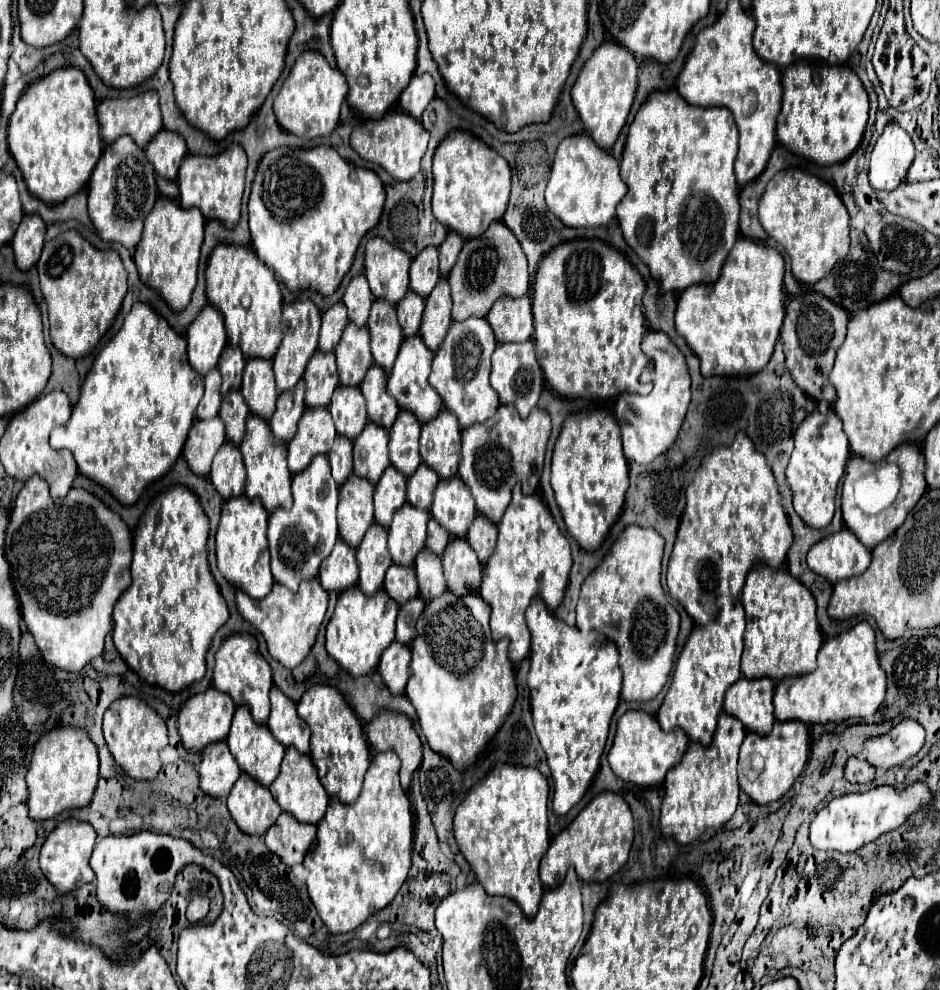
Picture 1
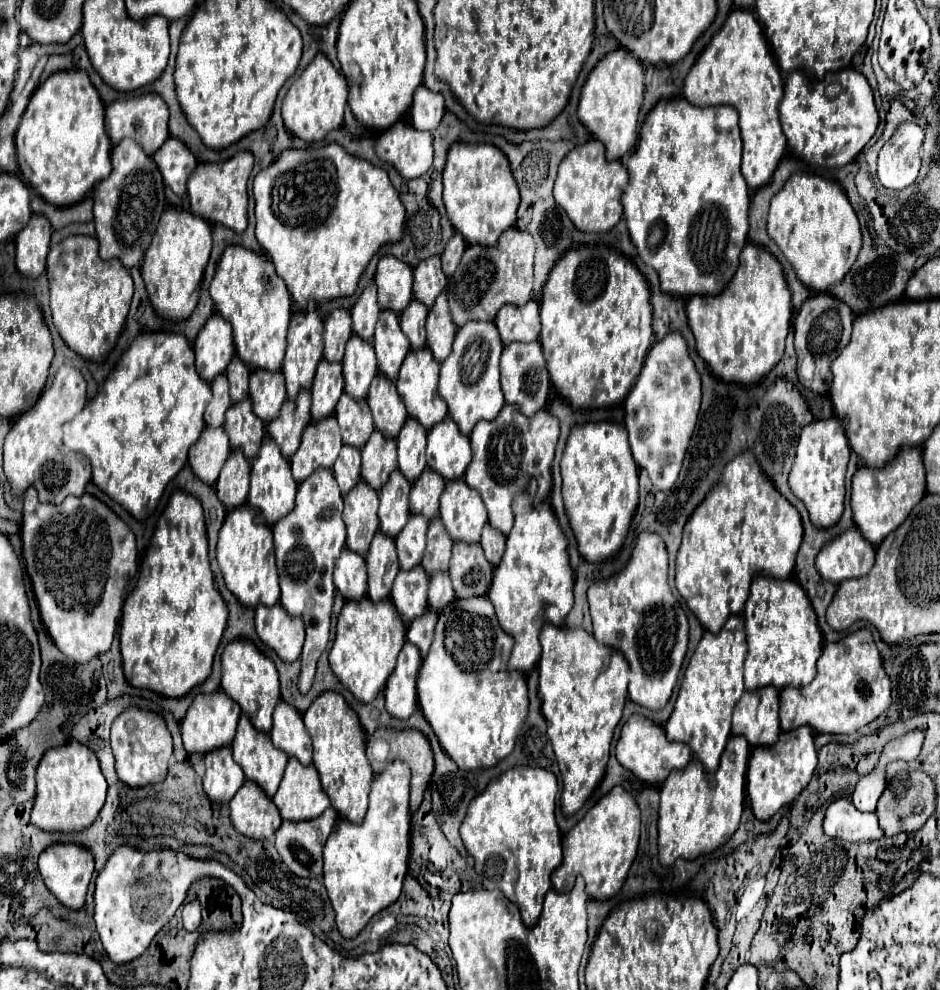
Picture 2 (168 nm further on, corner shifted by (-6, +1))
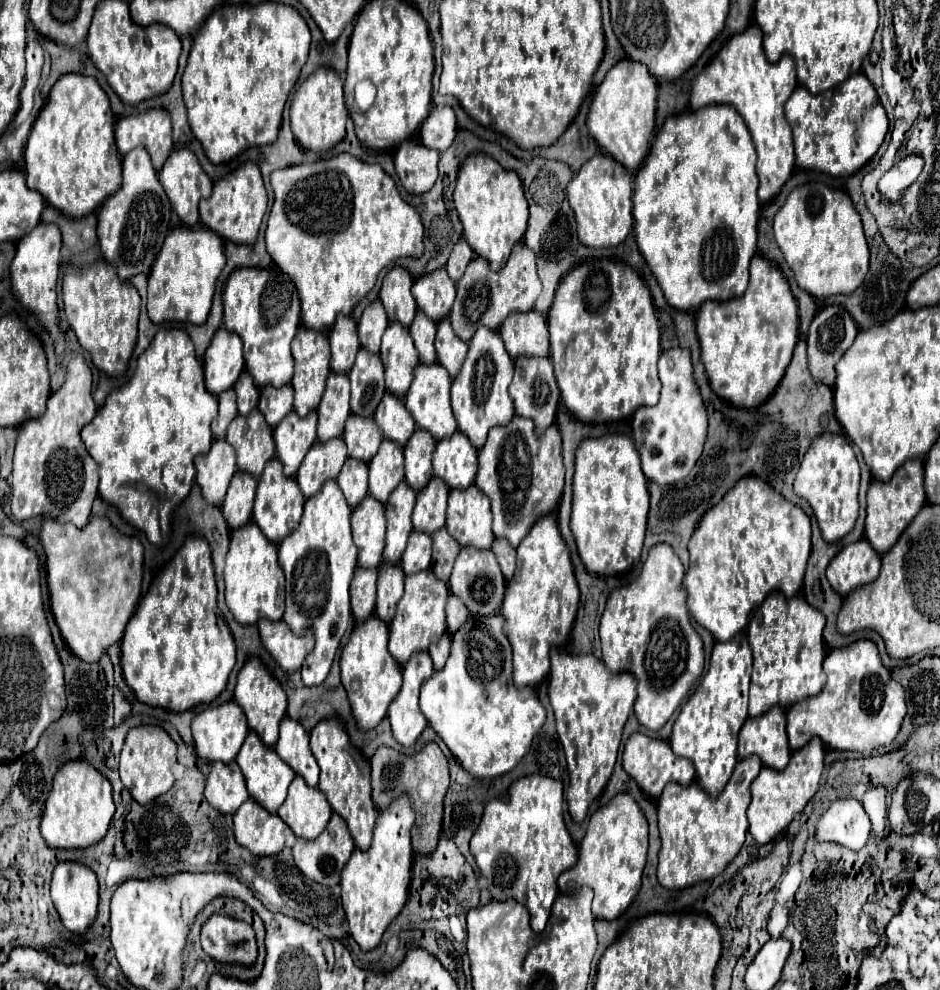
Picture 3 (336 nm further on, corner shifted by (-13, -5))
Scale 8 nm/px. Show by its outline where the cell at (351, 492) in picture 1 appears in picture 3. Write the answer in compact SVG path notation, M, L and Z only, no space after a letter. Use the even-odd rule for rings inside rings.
M372 495L352 511L352 535L358 547L358 567L380 567L386 535L384 505Z

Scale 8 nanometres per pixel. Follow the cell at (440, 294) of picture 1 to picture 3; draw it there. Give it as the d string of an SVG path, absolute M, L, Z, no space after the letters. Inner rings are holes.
M442 319L438 323L438 333L436 333L436 353L438 353L438 363L448 371L452 379L462 369L466 351L468 343L464 343L454 335L448 319Z

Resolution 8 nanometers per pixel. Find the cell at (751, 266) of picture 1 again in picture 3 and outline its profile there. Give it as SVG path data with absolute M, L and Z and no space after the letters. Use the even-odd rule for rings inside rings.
M754 255L750 263L750 283L744 295L726 303L704 303L696 315L696 333L712 391L740 409L762 405L782 381L798 341L798 305L782 271L766 257Z

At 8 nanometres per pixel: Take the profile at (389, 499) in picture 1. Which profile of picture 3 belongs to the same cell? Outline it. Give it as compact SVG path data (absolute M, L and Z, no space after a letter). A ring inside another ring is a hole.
M402 481L390 495L386 503L386 519L388 519L388 533L386 533L386 547L382 563L400 563L402 553L406 549L408 535L412 533L412 509L414 509L416 493Z

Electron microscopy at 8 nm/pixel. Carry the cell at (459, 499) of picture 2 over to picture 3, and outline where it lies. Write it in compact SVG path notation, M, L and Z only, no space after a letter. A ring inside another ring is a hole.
M476 485L450 491L446 519L446 529L462 547L490 549L494 541L490 499Z

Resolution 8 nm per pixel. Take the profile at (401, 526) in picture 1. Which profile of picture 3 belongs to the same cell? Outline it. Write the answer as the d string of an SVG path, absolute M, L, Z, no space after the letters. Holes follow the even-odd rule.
M412 531L406 551L402 555L402 569L406 575L418 573L430 567L430 555L432 555L432 537L420 531Z

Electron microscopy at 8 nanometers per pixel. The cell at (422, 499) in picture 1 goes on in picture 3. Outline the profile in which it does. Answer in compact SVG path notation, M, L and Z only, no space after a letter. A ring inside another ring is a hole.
M436 477L430 479L428 487L418 491L416 505L412 511L414 529L432 535L434 531L444 527L448 493L450 493L450 487L442 479L436 479Z

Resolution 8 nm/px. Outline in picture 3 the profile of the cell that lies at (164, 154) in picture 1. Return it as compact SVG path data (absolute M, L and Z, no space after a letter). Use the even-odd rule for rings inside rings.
M188 149L174 151L158 173L158 179L180 221L194 227L198 223L200 199L212 195L212 181L202 171L196 155Z

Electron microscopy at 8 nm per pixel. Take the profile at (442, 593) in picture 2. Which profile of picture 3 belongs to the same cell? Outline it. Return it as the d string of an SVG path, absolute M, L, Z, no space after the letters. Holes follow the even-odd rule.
M456 595L448 597L446 613L448 613L448 633L458 631L458 627L462 627L462 623L466 623L466 619L470 617L470 611L466 609L466 605Z

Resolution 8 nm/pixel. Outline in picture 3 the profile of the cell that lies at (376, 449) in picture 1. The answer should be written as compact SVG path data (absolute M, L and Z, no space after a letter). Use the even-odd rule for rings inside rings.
M384 439L368 467L370 467L370 495L376 497L380 503L386 503L388 495L404 479L402 447L390 439Z

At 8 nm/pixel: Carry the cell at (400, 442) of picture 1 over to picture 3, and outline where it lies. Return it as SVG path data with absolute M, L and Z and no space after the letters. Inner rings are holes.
M416 429L410 441L404 447L404 469L406 469L406 483L414 491L422 491L426 483L432 479L432 453L436 441L428 431Z

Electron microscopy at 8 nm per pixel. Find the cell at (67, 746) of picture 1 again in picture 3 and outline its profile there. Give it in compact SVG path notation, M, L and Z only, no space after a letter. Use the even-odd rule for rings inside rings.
M68 761L56 773L52 793L46 799L40 825L42 837L48 843L48 847L54 849L86 849L106 835L112 815L112 787L106 781L106 777L94 771L94 767L86 761Z

